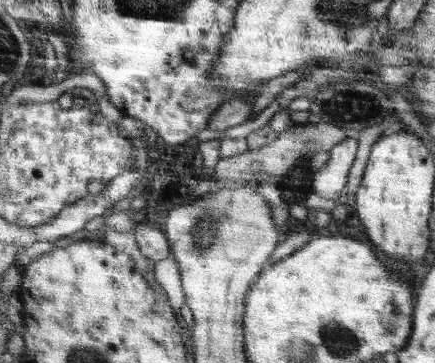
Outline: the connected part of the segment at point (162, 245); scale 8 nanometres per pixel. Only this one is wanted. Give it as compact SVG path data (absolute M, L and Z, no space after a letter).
M138 223L134 227L134 235L136 235L136 243L140 247L140 253L152 261L154 265L172 257L172 251L170 251L170 243L166 239L166 233L154 229L152 225L148 223Z

